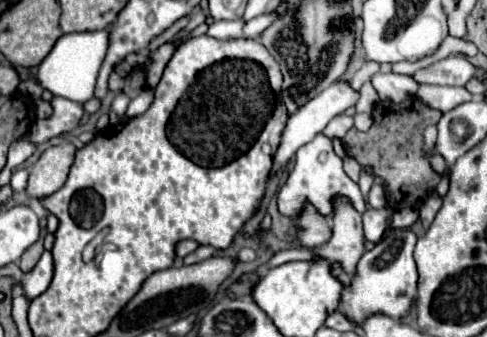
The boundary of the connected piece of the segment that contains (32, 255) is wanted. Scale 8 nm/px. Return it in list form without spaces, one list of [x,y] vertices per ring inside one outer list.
[[[43,222],[41,238],[33,246],[29,246],[29,250],[25,250],[25,254],[21,256],[21,270],[29,272],[37,264],[37,260],[41,258],[41,252],[43,252],[43,238],[45,238],[45,234],[47,234],[47,230],[45,230],[45,222]]]

